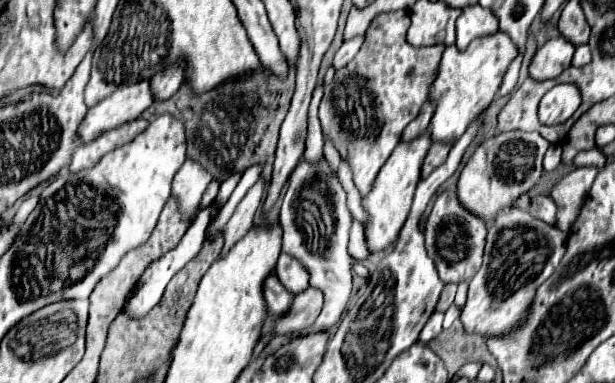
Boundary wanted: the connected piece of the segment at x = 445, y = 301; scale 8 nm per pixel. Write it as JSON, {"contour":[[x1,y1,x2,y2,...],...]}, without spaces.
{"contour":[[446,284,446,286,444,286,442,296,440,296,440,300,438,300,438,306,436,306,438,312,446,312,446,310,452,306,454,296,456,296,456,290,458,290,458,284]]}

